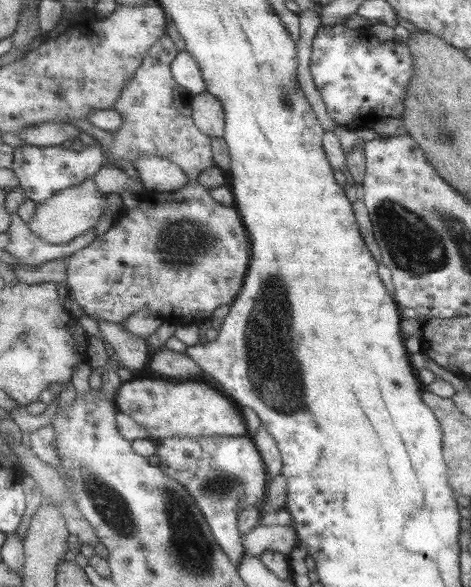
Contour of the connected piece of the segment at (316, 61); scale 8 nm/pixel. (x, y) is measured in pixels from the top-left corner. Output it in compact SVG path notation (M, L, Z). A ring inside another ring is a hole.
M346 24L323 25L315 31L311 43L310 75L324 102L326 113L339 125L377 122L387 117L399 118L404 111L406 87L414 73L414 61L406 44L381 41L366 28L351 29Z

